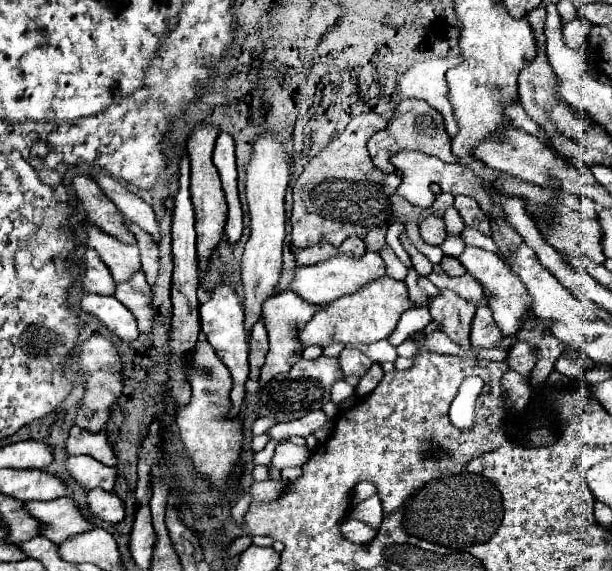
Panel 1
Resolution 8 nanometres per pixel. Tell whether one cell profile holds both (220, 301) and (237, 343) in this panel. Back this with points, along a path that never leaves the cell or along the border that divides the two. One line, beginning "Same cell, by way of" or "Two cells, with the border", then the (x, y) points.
Same cell, by way of (226, 322)

